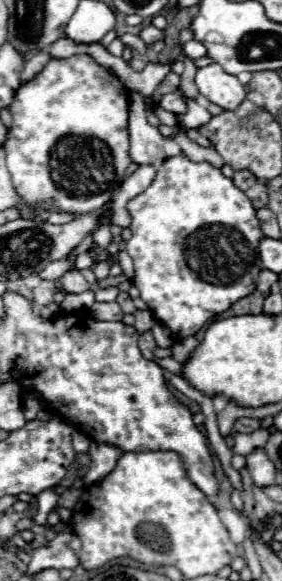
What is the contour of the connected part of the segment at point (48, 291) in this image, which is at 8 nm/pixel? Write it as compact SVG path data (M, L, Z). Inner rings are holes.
M41 281L41 285L33 291L35 305L45 307L45 305L53 303L53 295L55 295L55 285L53 285L53 281Z

